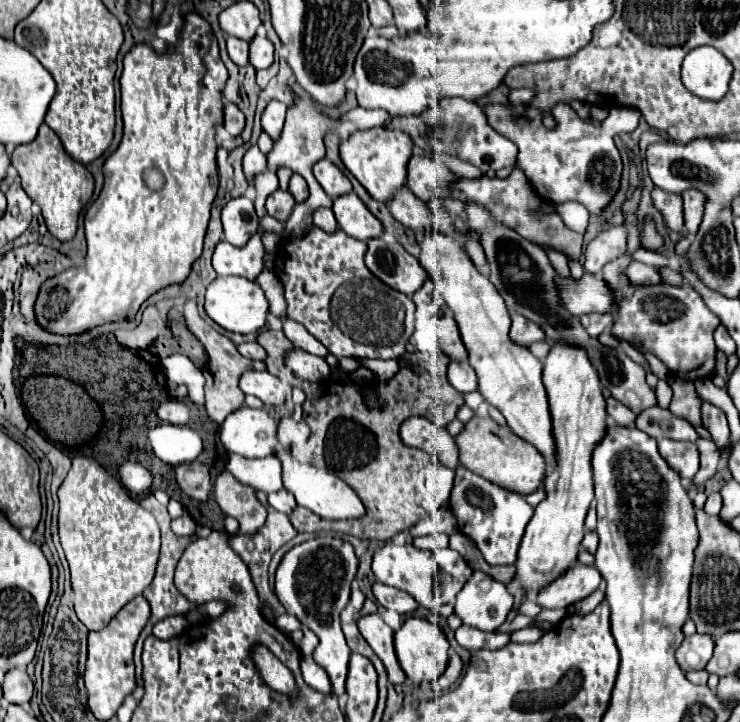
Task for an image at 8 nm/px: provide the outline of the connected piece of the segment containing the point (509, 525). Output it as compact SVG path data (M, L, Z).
M458 465L450 495L450 509L458 521L458 529L476 543L490 565L514 565L524 529L534 515L534 507L524 501L524 495L498 487Z

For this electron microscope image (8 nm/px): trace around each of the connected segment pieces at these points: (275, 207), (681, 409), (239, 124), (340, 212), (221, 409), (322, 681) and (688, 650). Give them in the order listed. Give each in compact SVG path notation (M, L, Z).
M276 191L276 193L272 193L270 197L268 197L268 201L266 201L266 209L268 209L268 215L272 215L274 219L278 219L278 221L286 221L288 217L290 217L290 213L292 213L292 209L294 209L294 197L292 197L292 193L288 193L288 191Z
M668 377L670 387L674 389L674 397L670 401L668 411L676 417L682 417L690 421L692 425L702 425L700 421L700 405L704 403L702 397L696 393L696 387L692 381L680 381L678 377Z
M232 103L224 105L224 129L234 137L240 135L244 129L244 113Z
M352 191L348 195L336 197L332 207L340 229L358 241L368 241L384 233L382 223L366 209L366 205Z
M188 301L188 303L186 303L186 307L184 307L184 317L186 317L188 329L204 343L204 347L206 347L206 351L208 351L210 361L208 361L208 367L206 367L206 369L208 369L208 373L212 375L212 381L206 383L206 409L208 409L208 415L210 415L212 421L222 423L222 421L226 419L226 415L230 415L232 411L236 411L236 409L240 409L240 407L244 405L244 393L242 393L242 389L238 389L238 379L240 379L240 375L242 375L244 371L248 371L248 369L252 367L252 361L246 359L246 357L242 357L242 355L238 353L236 345L234 345L228 337L220 335L216 329L212 329L212 327L198 315L198 307L196 307L194 301Z
M304 657L302 663L300 663L300 667L302 667L304 681L312 689L316 689L320 693L330 693L332 691L332 685L328 681L328 675L324 673L324 669L320 669L320 665L316 665L316 661L312 661L312 657Z
M696 633L684 639L684 643L676 651L676 659L684 671L698 671L706 667L712 657L712 651L714 637L708 637L708 633Z

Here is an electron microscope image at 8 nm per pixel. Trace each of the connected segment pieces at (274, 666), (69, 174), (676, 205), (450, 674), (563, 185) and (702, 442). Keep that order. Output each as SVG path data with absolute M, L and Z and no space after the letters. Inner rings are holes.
M258 647L256 653L254 653L254 661L264 677L264 681L280 691L280 693L286 693L292 697L292 693L296 693L296 683L294 683L294 677L292 673L286 669L286 665L282 665L280 661L276 661L276 657L266 649L266 647Z
M48 125L40 127L38 137L34 141L24 143L14 149L12 165L18 169L22 187L28 193L28 197L40 205L48 231L58 241L70 241L78 227L78 215L94 191L94 179L86 171L86 167L82 163L74 161L64 151L58 135Z
M660 187L652 189L652 203L660 211L668 229L682 233L684 231L684 215L682 215L682 197L676 193L668 193Z
M450 651L450 661L448 661L448 667L446 667L446 673L444 673L444 675L440 677L440 681L438 681L440 689L442 689L442 691L448 691L448 689L458 681L460 673L462 673L462 659L458 657L458 653Z
M558 103L552 113L556 119L554 129L542 125L540 111L534 107L510 107L488 105L484 107L488 123L518 145L518 165L524 169L526 179L538 191L538 197L562 203L578 201L588 207L590 213L602 211L620 187L622 159L614 145L616 133L628 133L636 129L641 113L632 107L614 107L608 117L594 123L580 119L578 113L564 103ZM608 127L608 129L606 129Z
M698 439L696 441L698 449L700 449L700 471L696 473L694 477L694 483L696 485L702 485L706 483L708 479L712 479L718 471L718 463L720 463L720 451L718 447L708 441L708 439Z

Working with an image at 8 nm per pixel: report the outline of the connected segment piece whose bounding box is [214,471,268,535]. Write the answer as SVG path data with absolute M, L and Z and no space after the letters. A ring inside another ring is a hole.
M228 471L220 473L214 483L214 497L220 509L240 525L236 535L256 535L268 515L266 505L256 499L256 491L236 481Z

